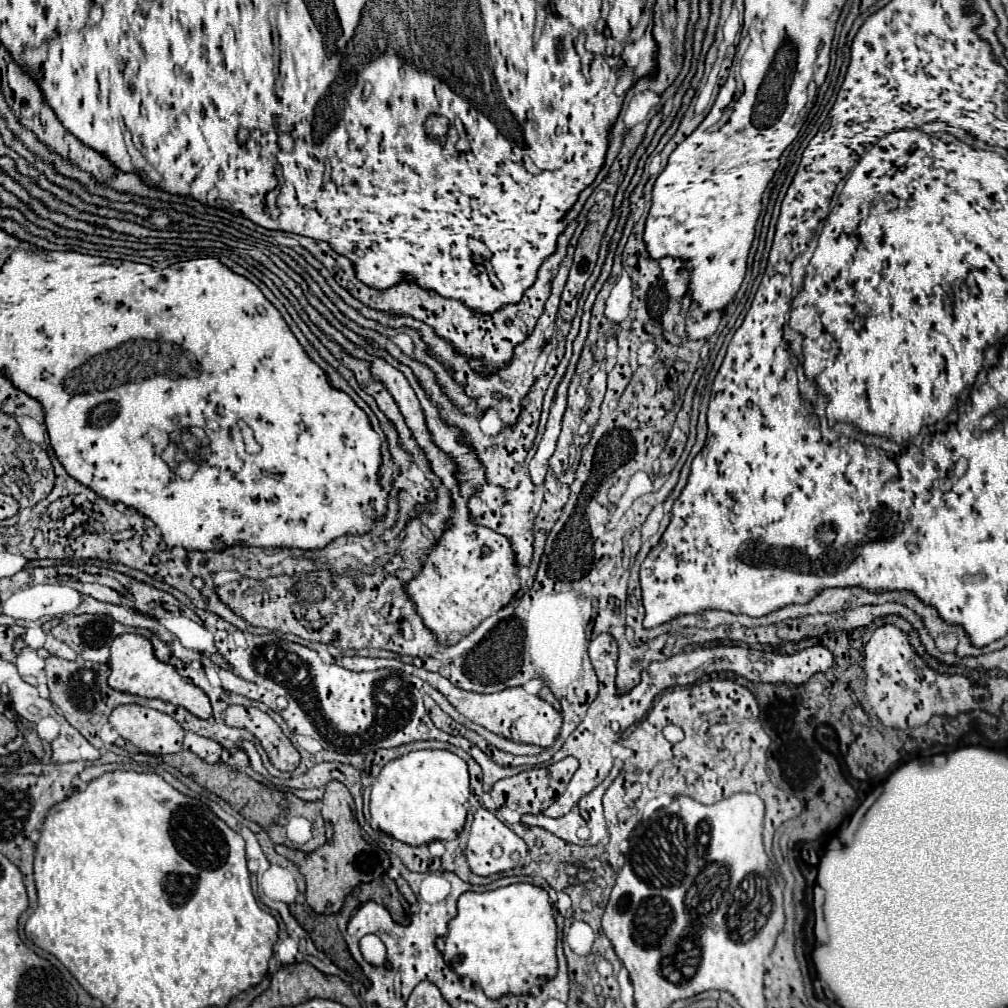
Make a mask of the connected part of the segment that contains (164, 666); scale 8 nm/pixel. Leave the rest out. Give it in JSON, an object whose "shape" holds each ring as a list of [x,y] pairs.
{"shape":[[[127,633],[127,635],[115,637],[113,645],[111,645],[109,667],[111,667],[109,685],[117,691],[127,691],[127,693],[135,693],[141,697],[157,697],[157,699],[169,701],[173,705],[185,707],[187,711],[191,711],[199,719],[211,717],[211,703],[209,703],[209,697],[205,695],[205,691],[187,683],[171,663],[159,661],[155,655],[153,643],[143,635]]]}

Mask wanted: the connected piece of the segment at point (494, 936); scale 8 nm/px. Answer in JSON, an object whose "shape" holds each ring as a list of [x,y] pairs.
{"shape":[[[515,883],[507,887],[499,887],[485,893],[467,891],[457,901],[457,917],[449,923],[449,933],[445,939],[445,963],[459,975],[469,977],[475,985],[483,989],[489,999],[499,999],[507,993],[519,995],[529,993],[529,989],[541,979],[553,979],[557,973],[557,957],[555,957],[555,917],[553,905],[549,903],[549,895],[545,889],[529,885],[529,883]]]}

